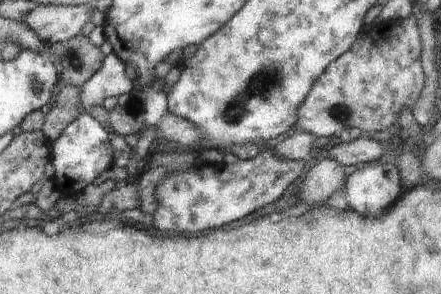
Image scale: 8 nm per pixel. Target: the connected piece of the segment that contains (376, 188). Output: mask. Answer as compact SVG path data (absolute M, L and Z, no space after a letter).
M391 160L384 164L367 164L347 177L343 193L353 212L379 218L401 196L399 170Z

